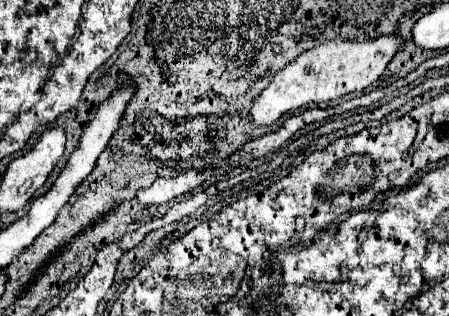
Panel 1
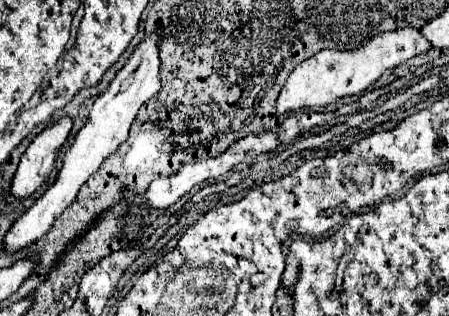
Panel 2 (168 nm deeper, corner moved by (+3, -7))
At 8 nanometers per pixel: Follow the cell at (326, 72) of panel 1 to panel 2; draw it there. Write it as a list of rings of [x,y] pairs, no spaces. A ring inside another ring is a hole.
[[[406,27],[396,29],[390,33],[382,33],[374,39],[370,39],[364,47],[356,51],[332,51],[322,49],[314,57],[300,63],[290,77],[286,79],[286,85],[282,87],[278,99],[276,99],[276,115],[284,115],[288,111],[304,109],[304,107],[326,107],[332,103],[338,103],[342,97],[358,95],[372,87],[380,79],[380,75],[388,69],[398,67],[400,63],[426,53],[430,49],[430,43],[420,35],[418,29]]]

